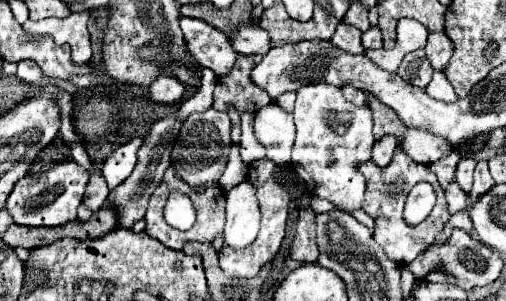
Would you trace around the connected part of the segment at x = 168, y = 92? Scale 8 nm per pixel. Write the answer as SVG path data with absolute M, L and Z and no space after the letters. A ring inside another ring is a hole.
M161 75L161 79L155 79L149 85L149 97L153 103L173 105L183 97L183 93L185 93L183 83L179 83L175 77L169 75Z

